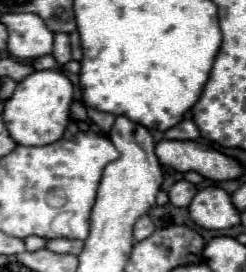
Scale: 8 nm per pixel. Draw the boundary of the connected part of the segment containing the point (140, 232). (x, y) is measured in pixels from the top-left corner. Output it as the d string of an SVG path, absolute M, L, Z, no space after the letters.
M140 216L134 224L134 240L144 240L148 238L152 232L156 230L156 226L152 224L150 216Z

